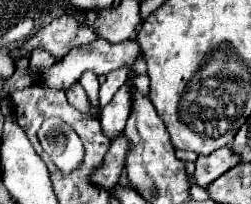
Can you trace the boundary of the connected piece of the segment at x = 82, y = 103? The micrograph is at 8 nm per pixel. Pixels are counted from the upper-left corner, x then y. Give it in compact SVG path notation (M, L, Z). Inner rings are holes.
M75 83L73 87L69 87L67 99L69 99L69 103L71 103L73 107L77 107L79 111L89 111L89 113L93 113L93 117L97 117L97 109L91 107L91 103L89 103L89 99L87 99L87 95L85 95L85 89L83 89L79 83Z

